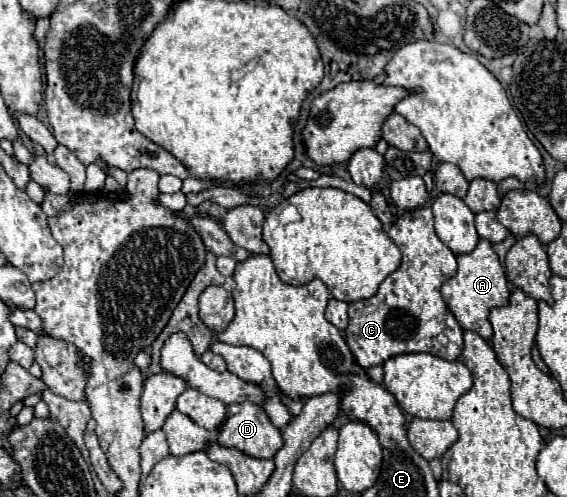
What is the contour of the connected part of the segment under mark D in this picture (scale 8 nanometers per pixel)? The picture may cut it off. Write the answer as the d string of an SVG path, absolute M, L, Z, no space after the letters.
M247 401L229 405L217 443L233 447L249 457L273 459L283 447L283 437L281 431L269 421L263 407Z

